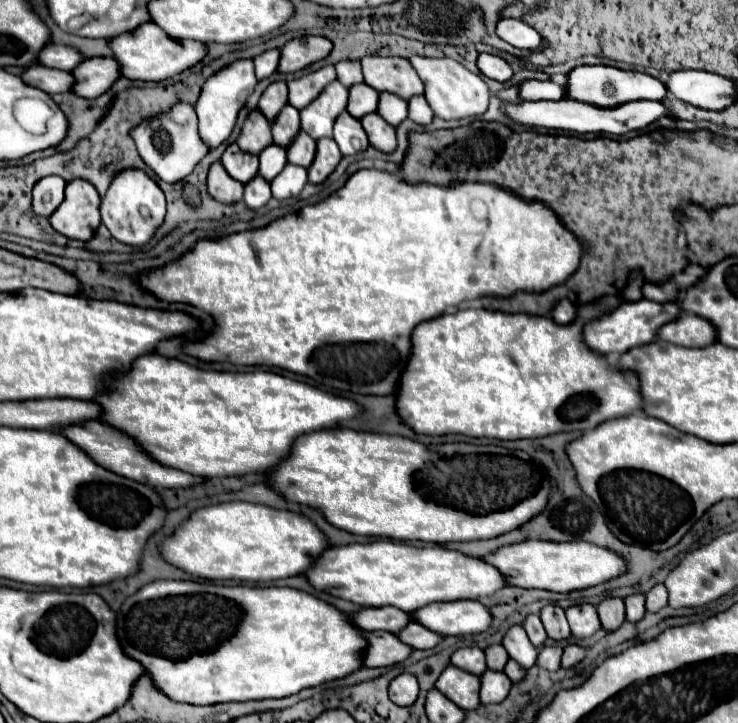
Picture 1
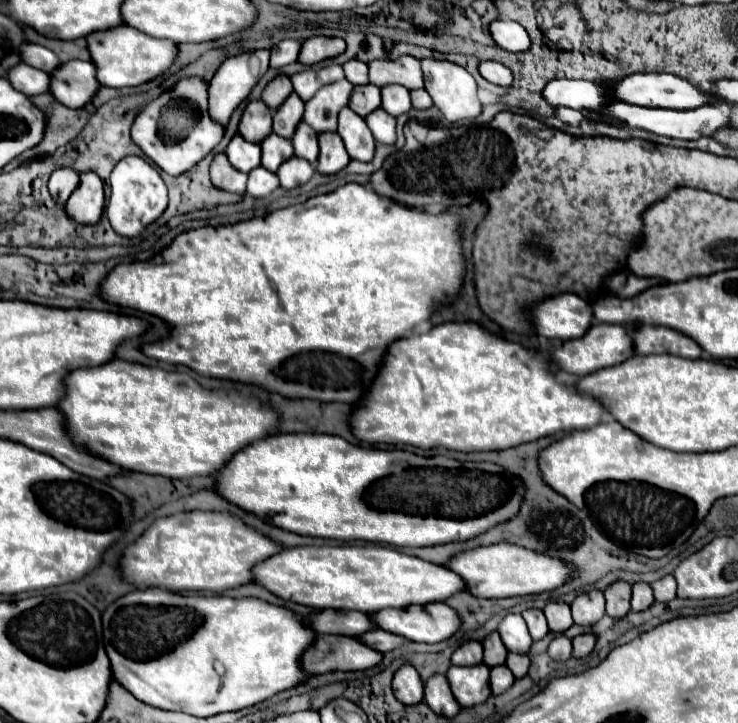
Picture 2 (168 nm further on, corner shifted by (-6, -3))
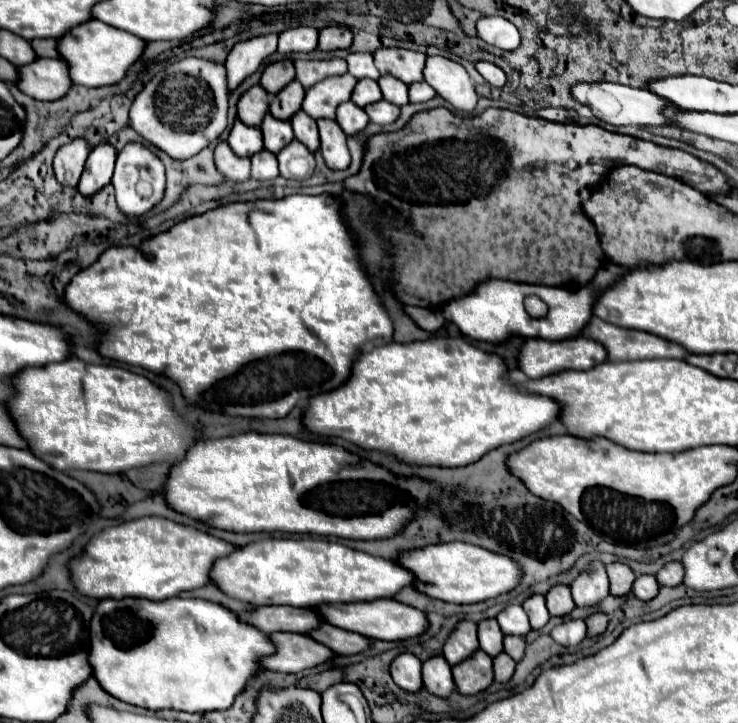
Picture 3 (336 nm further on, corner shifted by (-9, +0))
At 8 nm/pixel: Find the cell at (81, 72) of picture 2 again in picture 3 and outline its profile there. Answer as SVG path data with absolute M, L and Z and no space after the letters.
M38 58L34 64L18 66L18 86L34 100L58 100L72 86L62 60Z

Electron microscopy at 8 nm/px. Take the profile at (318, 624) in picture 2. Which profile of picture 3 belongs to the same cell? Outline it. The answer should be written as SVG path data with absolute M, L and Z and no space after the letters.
M258 606L246 614L238 614L244 624L256 626L260 632L308 632L322 624L320 616L310 608L290 606Z

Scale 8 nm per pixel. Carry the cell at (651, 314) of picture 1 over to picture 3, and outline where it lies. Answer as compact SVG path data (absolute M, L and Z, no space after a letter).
M574 336L574 338L558 340L558 342L550 342L550 340L542 340L542 338L530 338L520 348L518 368L528 378L542 378L548 374L558 374L562 370L590 370L604 360L606 360L606 350L598 342L584 338L584 336Z

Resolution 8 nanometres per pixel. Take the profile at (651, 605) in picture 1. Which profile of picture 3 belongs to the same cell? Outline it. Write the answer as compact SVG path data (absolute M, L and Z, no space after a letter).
M668 562L660 568L660 572L656 574L658 578L658 584L660 586L678 586L682 584L682 578L684 578L684 566L682 562Z

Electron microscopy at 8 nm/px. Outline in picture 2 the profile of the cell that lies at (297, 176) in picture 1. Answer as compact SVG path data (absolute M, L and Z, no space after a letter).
M291 157L287 163L283 163L283 167L279 167L277 177L283 189L295 189L295 187L305 185L313 177L313 173L315 169L311 163L307 163L307 159Z

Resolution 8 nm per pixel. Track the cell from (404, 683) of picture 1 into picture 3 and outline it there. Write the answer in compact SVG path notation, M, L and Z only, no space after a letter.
M402 652L394 658L392 666L390 666L390 674L392 680L406 692L418 692L422 688L422 674L420 674L422 662L410 654L410 652Z

